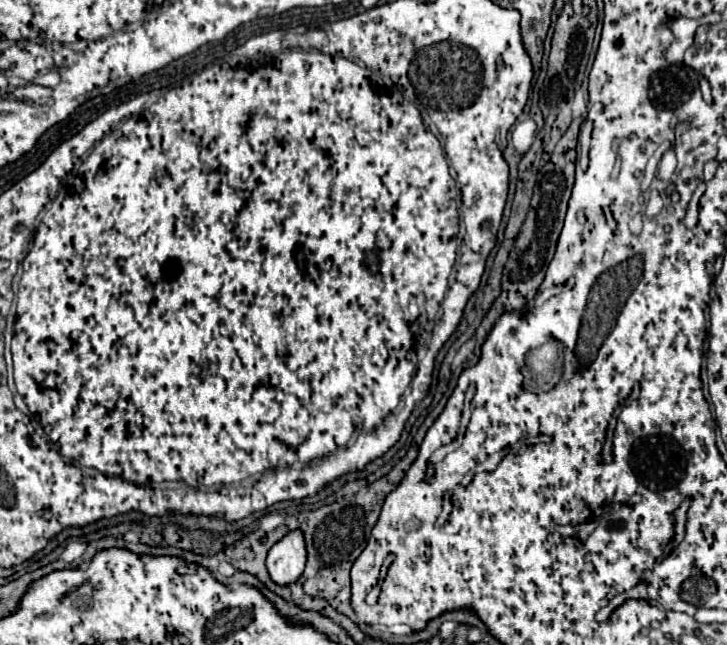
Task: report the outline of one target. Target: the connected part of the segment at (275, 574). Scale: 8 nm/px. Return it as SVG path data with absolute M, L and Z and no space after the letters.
M301 530L287 532L267 554L267 570L275 584L295 582L305 568L305 538Z

